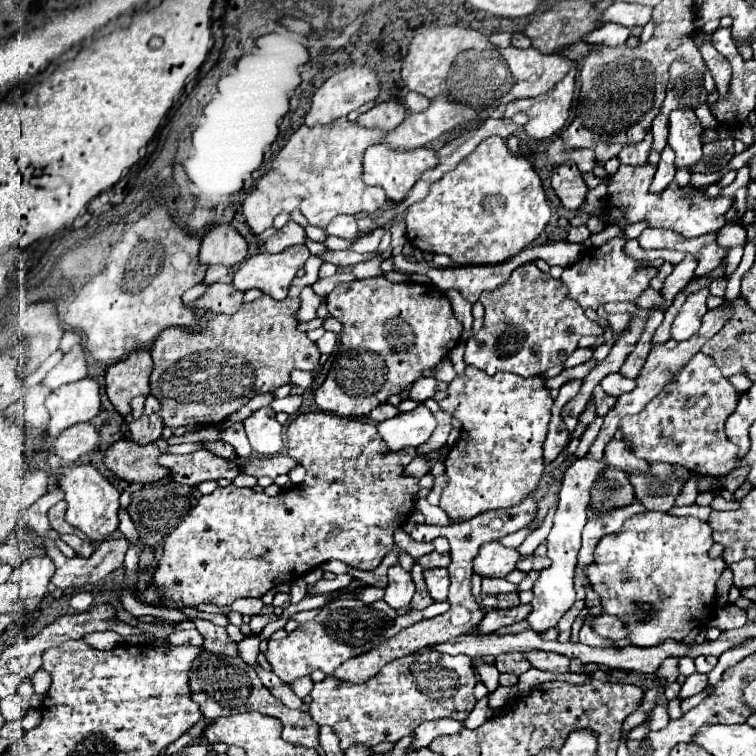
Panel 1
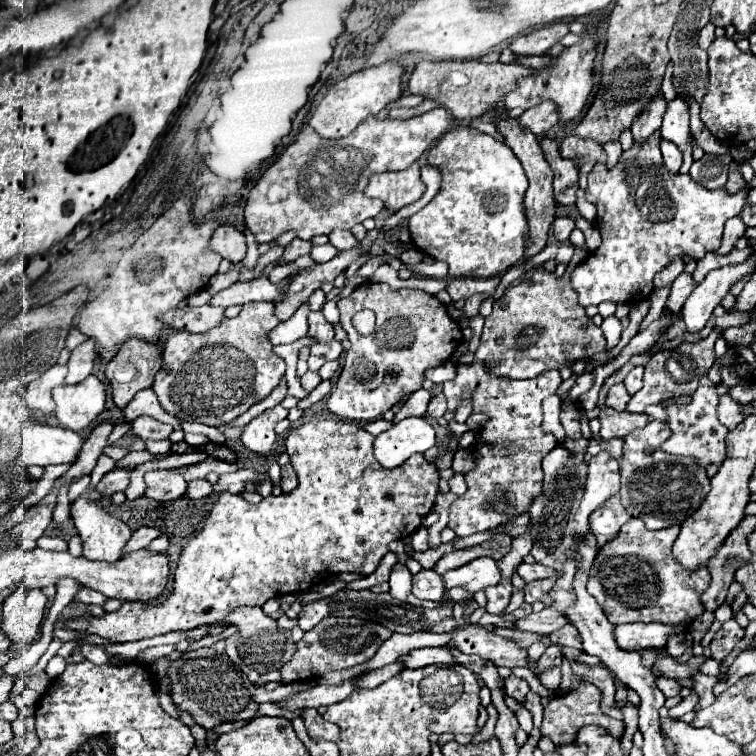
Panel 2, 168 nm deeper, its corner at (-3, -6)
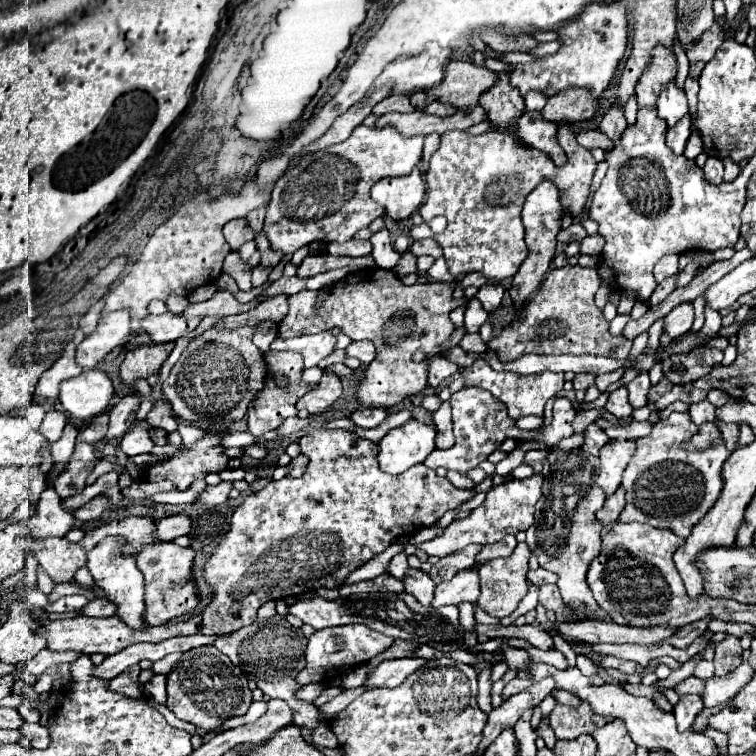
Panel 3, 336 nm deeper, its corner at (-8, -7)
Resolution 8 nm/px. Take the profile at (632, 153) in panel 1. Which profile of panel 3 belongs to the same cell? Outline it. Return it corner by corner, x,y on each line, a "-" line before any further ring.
654,47
654,59
650,59
650,67
646,67
646,75
638,81
636,99
638,107
656,107
656,99
664,85
668,85
676,77
676,57
668,47

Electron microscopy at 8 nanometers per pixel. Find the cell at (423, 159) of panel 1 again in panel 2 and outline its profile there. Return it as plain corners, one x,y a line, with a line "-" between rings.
413,166
399,172
381,172
369,178
365,194
371,198
381,198
385,208
397,212
399,208
413,204
425,194
425,184
421,180
421,166

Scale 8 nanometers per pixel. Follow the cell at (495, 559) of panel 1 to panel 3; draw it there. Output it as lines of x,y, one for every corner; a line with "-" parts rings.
464,569
454,575
454,579
444,581
436,585
432,607
442,607
442,605
460,605
462,601
476,603
480,595
480,585
478,585
478,571
476,569

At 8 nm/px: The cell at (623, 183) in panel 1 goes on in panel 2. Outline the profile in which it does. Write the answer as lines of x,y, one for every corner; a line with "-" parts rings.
655,132
645,146
633,146
623,152
617,166
607,170
605,164
595,164
589,172
589,186
585,196
589,202
597,206
595,226
601,232
601,246
589,254
585,262
581,262
571,272
571,286
579,294
579,304
583,308
597,306
605,300
613,304
631,304
635,300
649,298
653,292
653,276
661,272
673,258
677,256
695,256
703,258
707,252
717,250
721,246
723,226
729,218
737,216
747,204
747,190
737,194
727,194
725,188
705,190
691,176
669,174
663,166
663,158
659,152
659,132

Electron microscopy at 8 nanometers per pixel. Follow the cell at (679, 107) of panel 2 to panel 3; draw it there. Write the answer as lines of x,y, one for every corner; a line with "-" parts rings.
672,81
670,85
666,85
666,91
662,91
662,95
658,95
658,117
662,117
668,127
674,127
688,111
688,101
682,89
676,87
676,81

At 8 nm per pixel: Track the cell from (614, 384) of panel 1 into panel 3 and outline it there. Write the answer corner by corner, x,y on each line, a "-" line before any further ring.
620,387
620,389
616,389
614,393
610,393
604,409
606,409
608,413
616,415
616,417
628,419
628,417
632,415
632,407
630,407
630,401
628,401
628,389
626,389
626,387

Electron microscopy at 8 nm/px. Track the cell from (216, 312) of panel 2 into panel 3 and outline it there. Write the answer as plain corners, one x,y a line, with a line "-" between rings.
162,313
162,315
146,315
142,319
142,329
150,335
152,343
168,343
178,337
194,331
198,327
198,319
184,319
180,315

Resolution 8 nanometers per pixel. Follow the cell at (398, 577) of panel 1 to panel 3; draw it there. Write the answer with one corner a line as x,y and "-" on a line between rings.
398,553
396,557
392,557
390,561
390,567
388,567
388,573
396,579
402,579
404,573
408,569
408,561
406,561
406,553

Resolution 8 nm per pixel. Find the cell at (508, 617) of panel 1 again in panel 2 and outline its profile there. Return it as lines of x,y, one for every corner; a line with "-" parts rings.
543,608
543,610
537,612
537,614
531,612
529,616
517,620
517,622
513,624
513,628
515,628
515,630
523,630
523,632
537,632
537,634
543,634
543,636
545,636
545,634
551,634
551,632
563,628
567,622
569,622
569,620
567,620
563,614
559,614
557,610

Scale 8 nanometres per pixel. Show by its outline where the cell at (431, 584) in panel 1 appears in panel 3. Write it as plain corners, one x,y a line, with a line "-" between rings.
408,569
406,579
404,579
404,591
414,595
422,605
430,605
434,597
434,583
428,577
428,573
420,569

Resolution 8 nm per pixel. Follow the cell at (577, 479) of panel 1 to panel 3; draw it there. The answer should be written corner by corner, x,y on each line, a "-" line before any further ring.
610,439
610,443
602,447
596,483
606,491
606,495
612,495
620,487
622,473
628,467
634,451
636,443
624,439

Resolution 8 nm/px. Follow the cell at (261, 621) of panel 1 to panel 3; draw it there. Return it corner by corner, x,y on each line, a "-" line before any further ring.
274,615
266,621
256,621
248,627
242,627
240,631
234,631
214,643
214,647
230,657
234,667
242,669
242,673
250,679
256,681
258,689
268,695
270,699
282,699
290,703
290,709
294,711
294,725
306,727
306,729
316,729
320,727
318,723
318,709
312,703
296,699
296,691
300,685
296,683
296,675
302,671
306,665
304,661
304,651
306,651
306,637
300,629
294,629
284,615

